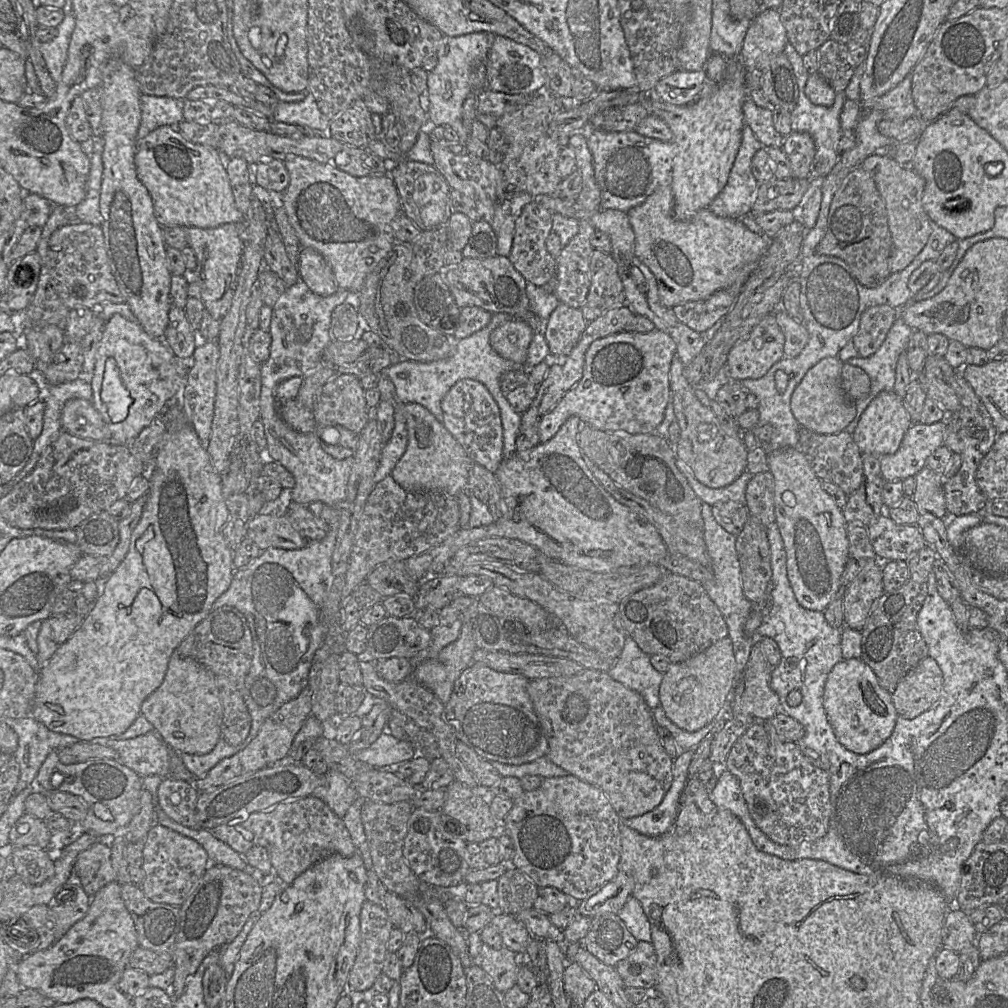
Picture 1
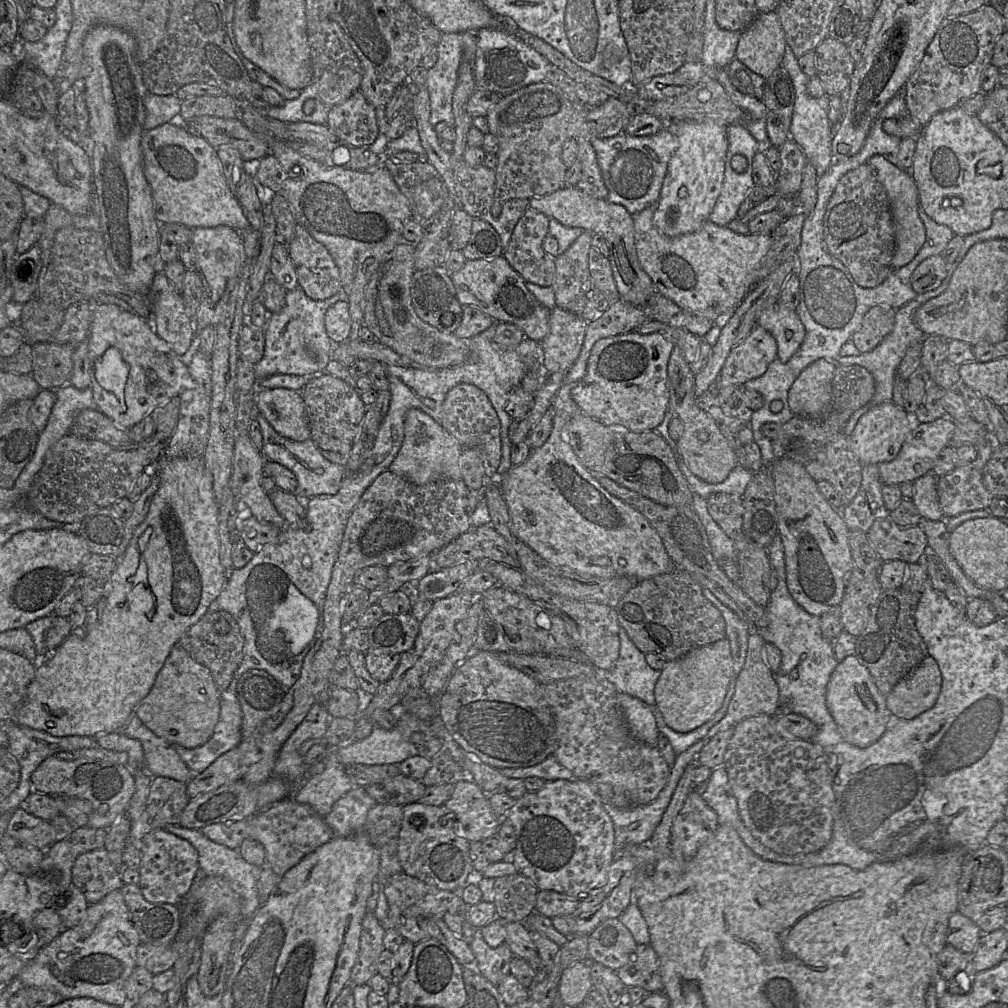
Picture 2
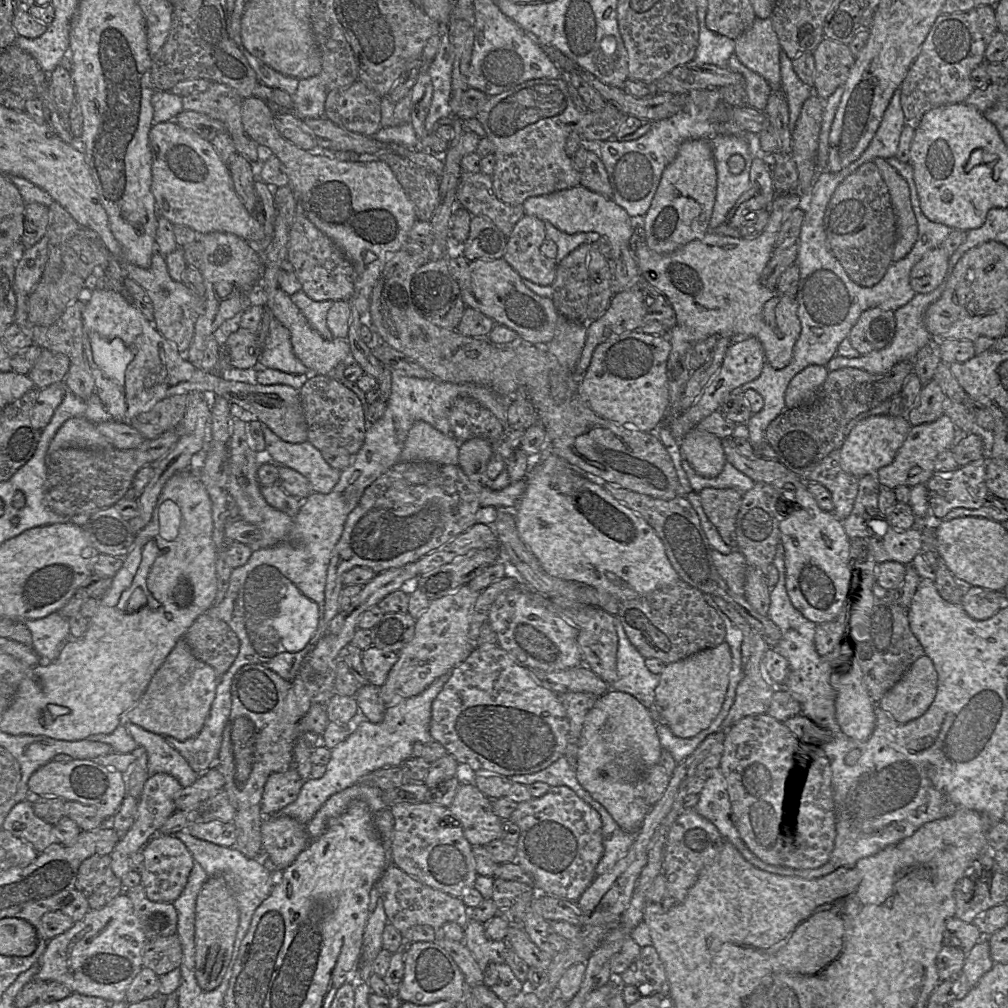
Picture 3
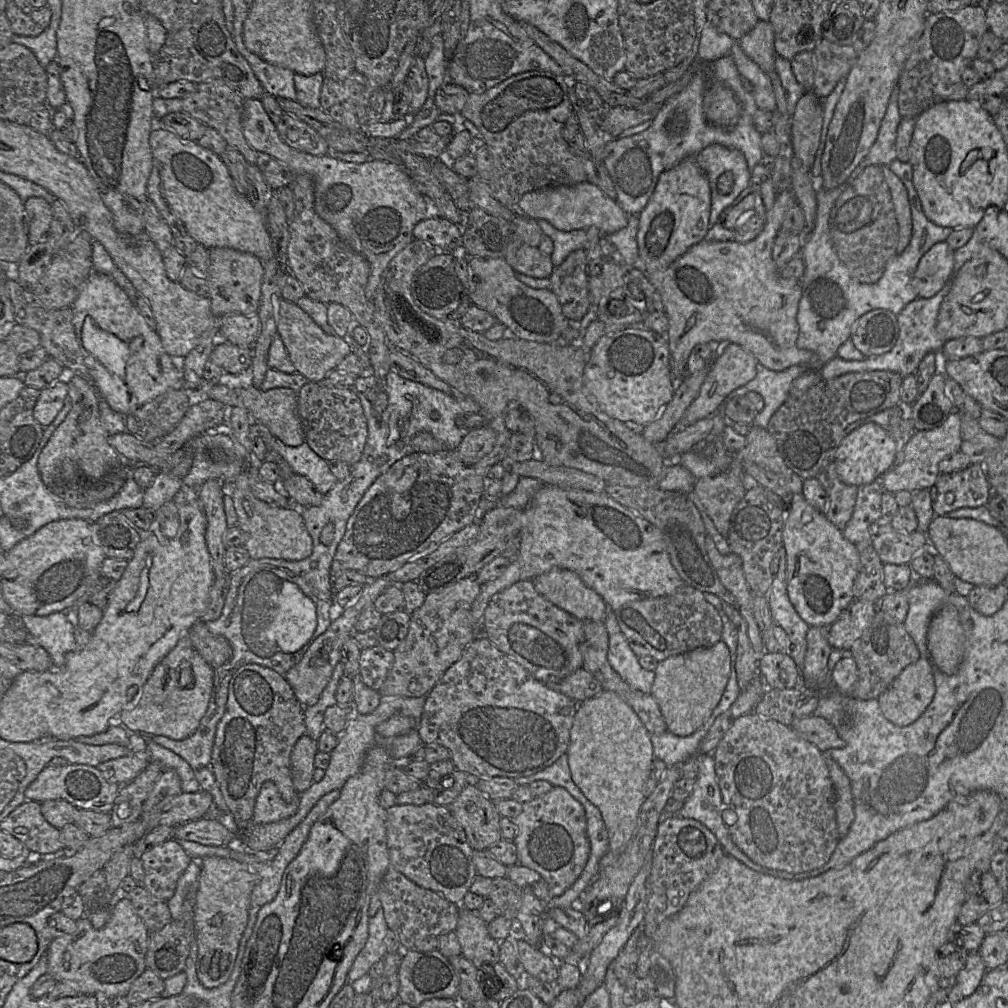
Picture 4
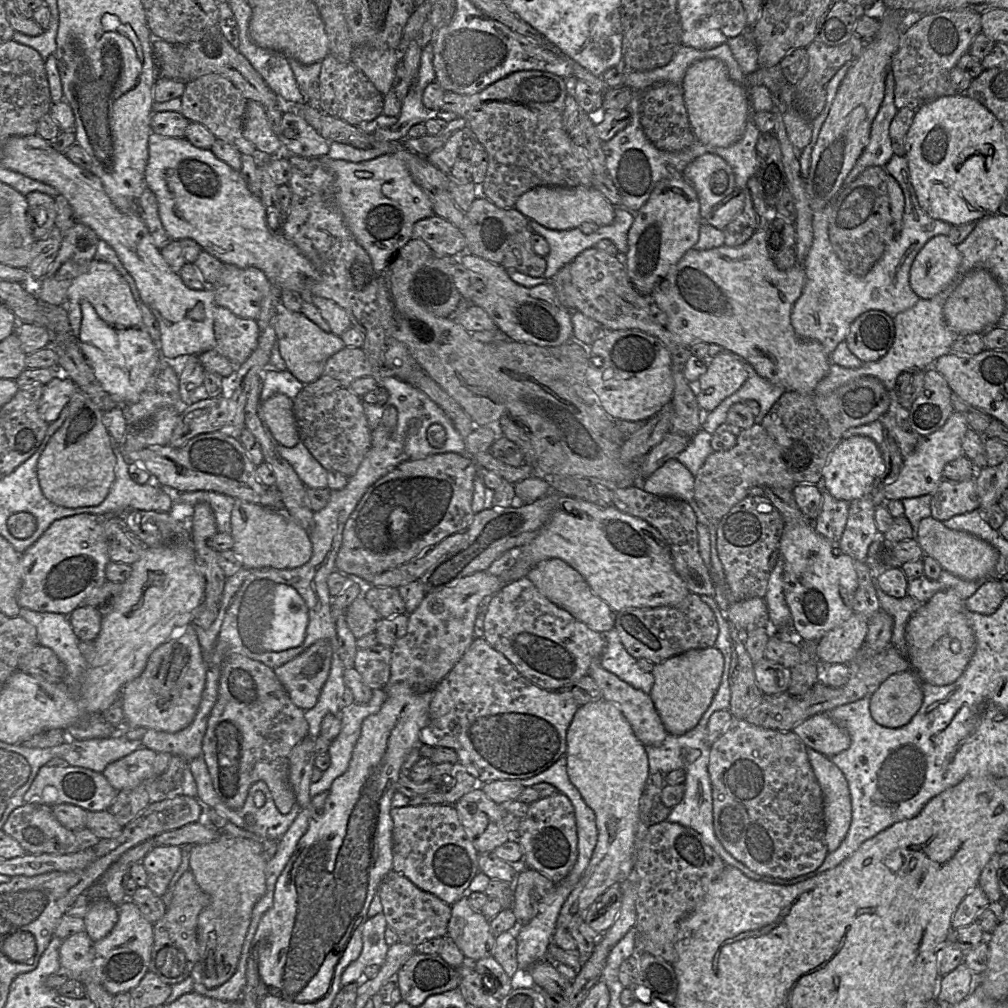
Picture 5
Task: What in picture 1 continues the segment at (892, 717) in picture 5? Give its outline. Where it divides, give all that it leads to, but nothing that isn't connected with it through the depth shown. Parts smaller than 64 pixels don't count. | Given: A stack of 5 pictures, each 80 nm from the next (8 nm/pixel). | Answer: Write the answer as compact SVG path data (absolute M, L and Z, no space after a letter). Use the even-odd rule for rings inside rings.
M927 656L910 670L891 694L897 714L914 719L932 708L940 699L943 674L932 658Z

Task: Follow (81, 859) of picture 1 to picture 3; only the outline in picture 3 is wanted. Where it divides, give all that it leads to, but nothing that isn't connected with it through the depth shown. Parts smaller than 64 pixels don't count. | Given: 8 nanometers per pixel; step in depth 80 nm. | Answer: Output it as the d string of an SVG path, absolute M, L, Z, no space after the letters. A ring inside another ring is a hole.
M98 854L81 863L75 889L84 895L92 910L104 907L124 891L122 879L112 871L110 855Z

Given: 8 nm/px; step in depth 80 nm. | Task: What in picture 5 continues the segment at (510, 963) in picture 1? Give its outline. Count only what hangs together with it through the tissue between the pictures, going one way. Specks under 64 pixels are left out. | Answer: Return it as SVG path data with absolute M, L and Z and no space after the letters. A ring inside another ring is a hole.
M465 895L451 906L451 917L447 927L447 937L451 938L468 963L493 957L496 937L492 934L489 920L481 911L473 910Z

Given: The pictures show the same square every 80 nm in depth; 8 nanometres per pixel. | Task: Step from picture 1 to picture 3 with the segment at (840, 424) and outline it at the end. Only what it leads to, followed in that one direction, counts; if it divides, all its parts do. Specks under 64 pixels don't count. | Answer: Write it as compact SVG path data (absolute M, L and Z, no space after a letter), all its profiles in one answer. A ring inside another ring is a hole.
M811 365L798 373L789 383L785 393L787 408L811 403L819 394L828 376L828 369L822 365Z

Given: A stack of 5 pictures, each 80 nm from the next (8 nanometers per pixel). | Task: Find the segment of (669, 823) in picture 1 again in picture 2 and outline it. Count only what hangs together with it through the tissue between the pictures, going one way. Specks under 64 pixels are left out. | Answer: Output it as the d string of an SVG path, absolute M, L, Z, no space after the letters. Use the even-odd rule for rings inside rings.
M703 739L685 752L677 755L674 765L671 767L670 776L666 786L660 792L658 797L647 805L634 806L630 808L617 808L613 804L604 804L606 811L612 819L615 831L615 851L621 852L627 846L648 844L656 830L657 826L662 820L662 817L670 804L672 795L686 769L686 767L694 759L697 758L699 752L706 744L706 739Z

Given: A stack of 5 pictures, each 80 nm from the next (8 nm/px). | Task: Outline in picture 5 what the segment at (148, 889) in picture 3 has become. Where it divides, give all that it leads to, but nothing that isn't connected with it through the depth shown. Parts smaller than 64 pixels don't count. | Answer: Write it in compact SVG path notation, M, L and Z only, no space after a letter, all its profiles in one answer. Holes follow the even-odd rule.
M154 846L142 859L147 874L147 885L157 896L162 897L182 862L180 846Z

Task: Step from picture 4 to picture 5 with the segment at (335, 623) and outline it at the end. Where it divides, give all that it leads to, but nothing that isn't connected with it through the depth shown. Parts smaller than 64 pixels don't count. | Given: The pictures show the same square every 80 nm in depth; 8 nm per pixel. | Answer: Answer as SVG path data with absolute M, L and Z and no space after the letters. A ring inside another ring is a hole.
M321 639L293 660L273 669L291 701L300 709L306 711L316 706L330 675L333 653L331 643Z

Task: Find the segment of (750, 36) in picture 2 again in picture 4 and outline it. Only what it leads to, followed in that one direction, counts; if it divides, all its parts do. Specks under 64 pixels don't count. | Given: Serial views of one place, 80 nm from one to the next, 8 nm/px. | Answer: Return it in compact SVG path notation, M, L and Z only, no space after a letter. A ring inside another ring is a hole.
M768 21L757 24L739 41L743 52L753 60L771 81L777 110L790 122L787 113L786 95L775 70L774 32Z

